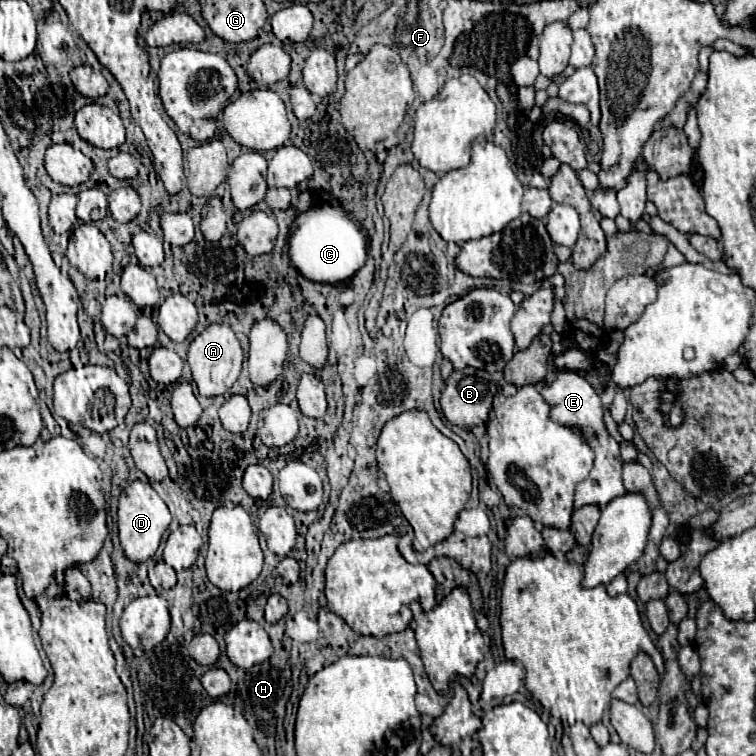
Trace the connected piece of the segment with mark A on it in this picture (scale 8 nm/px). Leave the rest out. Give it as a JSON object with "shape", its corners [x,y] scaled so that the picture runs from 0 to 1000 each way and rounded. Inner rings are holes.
{"shape":[[[278,430],[272,438],[267,438],[249,462],[249,483],[254,488],[254,499],[262,509],[262,517],[267,525],[286,525],[304,517],[310,504],[315,501],[320,491],[320,459],[310,443],[310,438],[302,430]]]}

